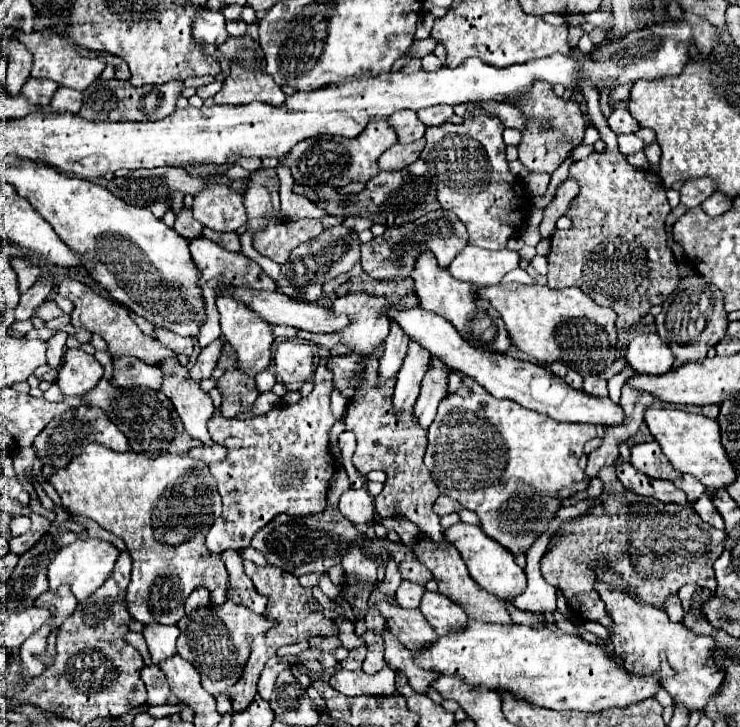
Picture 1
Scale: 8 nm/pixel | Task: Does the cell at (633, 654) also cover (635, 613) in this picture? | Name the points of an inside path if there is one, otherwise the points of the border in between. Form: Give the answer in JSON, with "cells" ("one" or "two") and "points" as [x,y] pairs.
{"cells":"one","points":[[636,652]]}

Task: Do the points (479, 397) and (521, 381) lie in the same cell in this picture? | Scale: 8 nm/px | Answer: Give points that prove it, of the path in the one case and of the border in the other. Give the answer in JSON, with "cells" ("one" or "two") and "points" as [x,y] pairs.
{"cells":"two","points":[[463,376],[471,377],[474,381],[477,381],[494,397],[511,399],[523,405],[526,409],[549,415],[556,421],[589,423]]}

